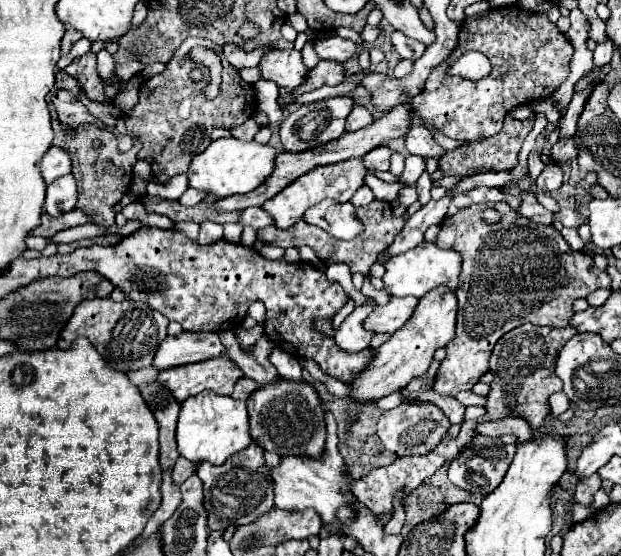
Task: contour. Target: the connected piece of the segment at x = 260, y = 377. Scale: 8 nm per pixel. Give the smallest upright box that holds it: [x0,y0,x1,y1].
[220,330,278,384]

